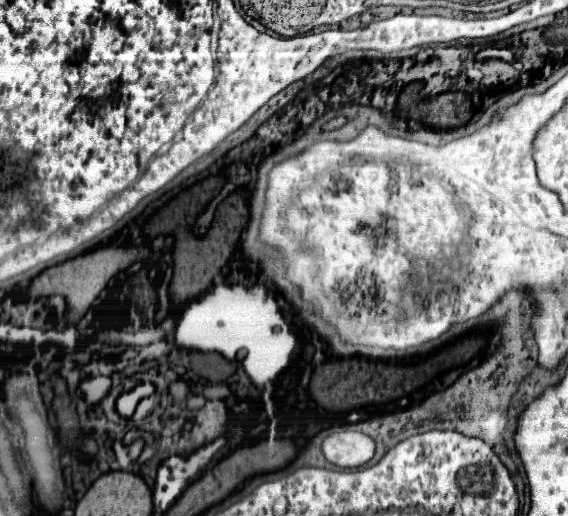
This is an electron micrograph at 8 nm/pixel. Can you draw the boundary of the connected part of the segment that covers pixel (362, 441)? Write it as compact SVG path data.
M338 432L324 440L322 452L328 462L340 468L360 468L372 460L376 442L362 432Z

